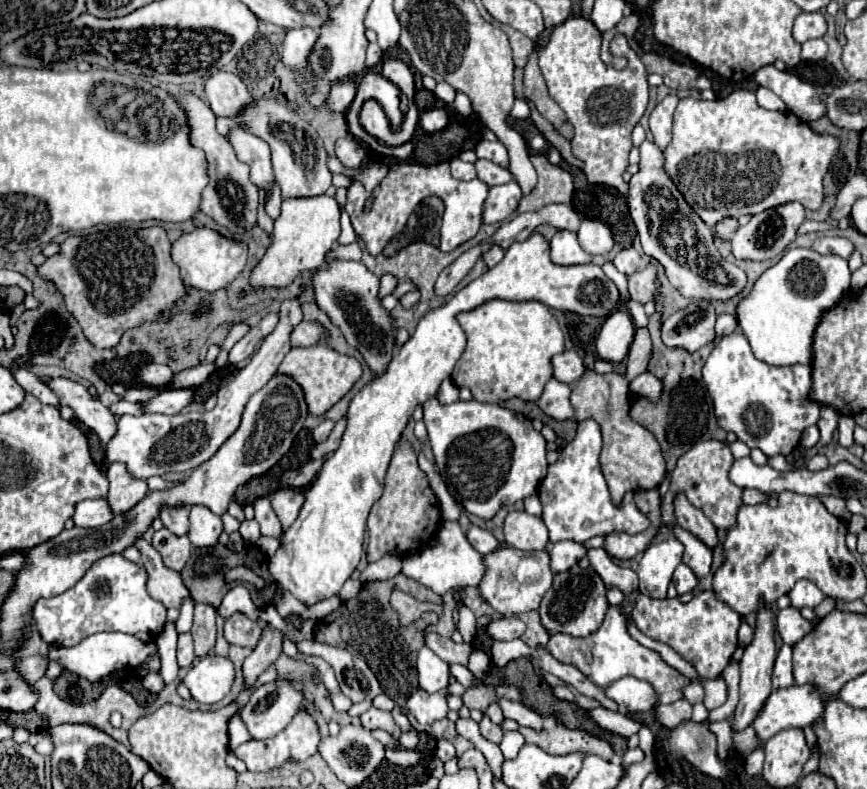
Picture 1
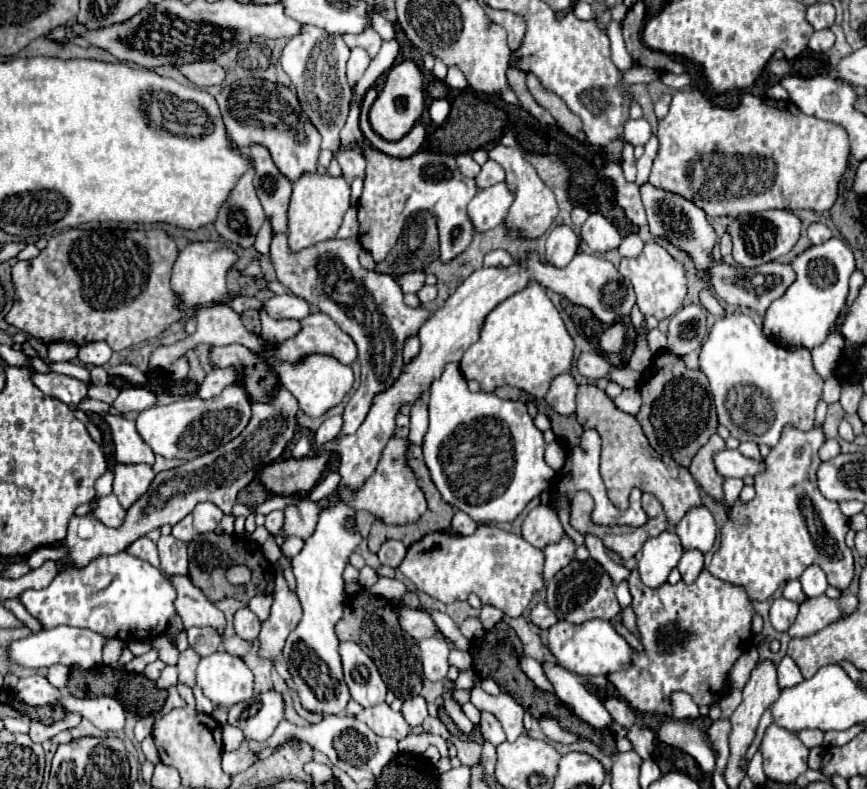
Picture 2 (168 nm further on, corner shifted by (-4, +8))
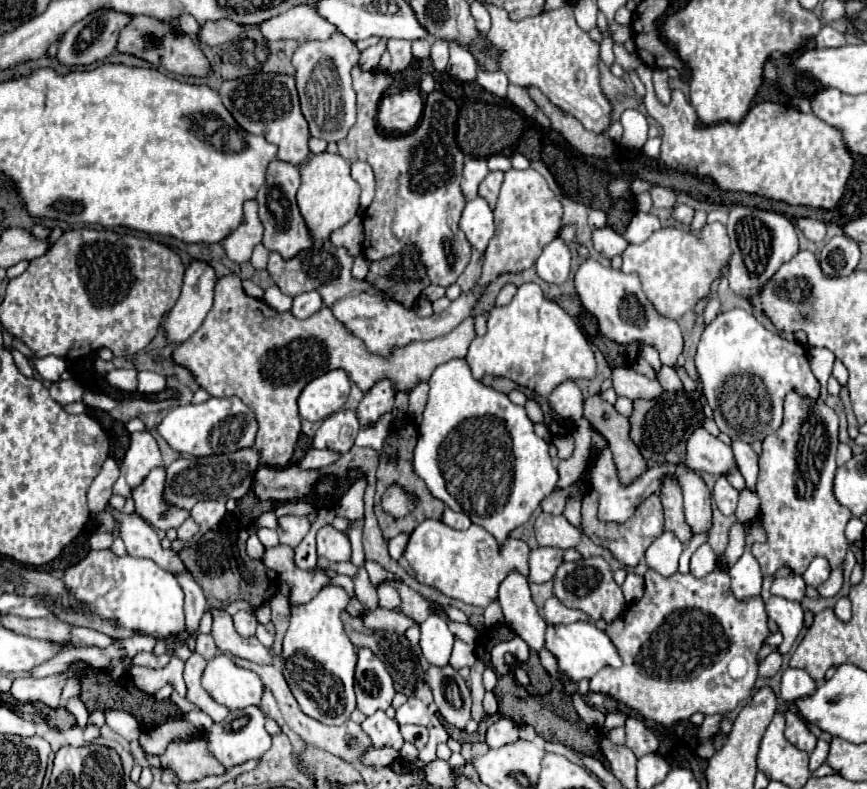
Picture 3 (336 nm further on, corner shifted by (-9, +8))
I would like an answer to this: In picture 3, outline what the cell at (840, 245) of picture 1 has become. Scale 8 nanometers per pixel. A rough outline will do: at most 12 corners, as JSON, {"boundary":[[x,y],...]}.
{"boundary":[[800,218],[802,234],[812,242],[822,242],[826,224],[812,218]]}

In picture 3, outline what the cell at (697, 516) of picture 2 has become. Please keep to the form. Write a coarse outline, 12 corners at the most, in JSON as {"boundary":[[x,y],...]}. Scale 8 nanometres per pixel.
{"boundary":[[678,472],[692,534],[710,534],[712,506],[694,472]]}

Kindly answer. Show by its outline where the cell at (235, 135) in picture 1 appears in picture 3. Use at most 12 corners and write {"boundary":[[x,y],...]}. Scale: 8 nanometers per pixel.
{"boundary":[[270,162],[258,190],[262,244],[284,258],[312,240],[296,206],[298,168]]}

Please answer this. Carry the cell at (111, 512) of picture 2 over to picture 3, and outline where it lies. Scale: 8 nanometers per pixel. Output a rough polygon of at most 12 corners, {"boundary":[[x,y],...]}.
{"boundary":[[116,512],[130,556],[150,558],[168,572],[182,560],[160,546],[140,514]]}

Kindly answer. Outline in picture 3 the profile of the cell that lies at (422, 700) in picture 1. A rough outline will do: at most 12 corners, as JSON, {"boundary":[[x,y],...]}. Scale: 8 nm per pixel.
{"boundary":[[408,698],[396,710],[398,724],[430,722],[428,706]]}

